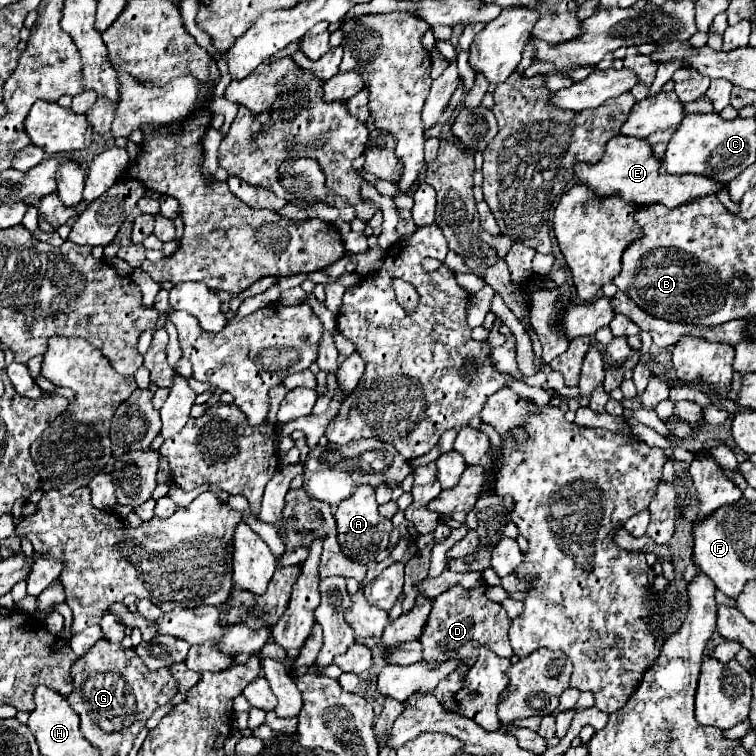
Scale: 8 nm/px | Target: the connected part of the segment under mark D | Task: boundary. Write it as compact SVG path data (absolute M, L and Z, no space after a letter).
M448 588L440 596L436 596L432 612L430 612L428 622L426 622L426 630L422 632L422 638L420 638L422 648L424 648L422 660L436 664L436 662L442 662L442 660L456 656L456 658L462 658L466 664L466 668L462 672L452 672L434 690L434 696L444 704L446 710L450 710L450 712L456 710L454 694L460 690L460 678L476 662L480 648L488 648L488 650L496 652L498 656L506 656L506 658L512 656L512 646L508 640L510 626L512 626L512 620L506 614L506 610L502 608L502 604L488 600L482 590Z

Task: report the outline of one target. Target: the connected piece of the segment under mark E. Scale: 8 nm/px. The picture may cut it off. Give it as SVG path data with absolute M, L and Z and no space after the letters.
M614 136L608 140L602 160L596 164L578 164L574 168L574 176L578 182L588 186L596 196L620 196L624 202L636 202L636 204L652 204L662 202L668 208L676 208L680 204L686 204L690 200L716 194L720 184L706 178L706 176L674 176L674 174L658 174L660 160L652 156L650 146L640 138L630 136Z

